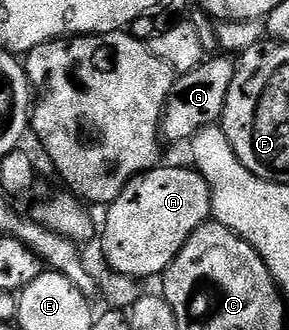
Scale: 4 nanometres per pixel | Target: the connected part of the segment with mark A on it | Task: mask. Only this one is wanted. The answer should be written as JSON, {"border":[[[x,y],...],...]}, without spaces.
{"border":[[[160,165],[136,175],[128,181],[118,197],[106,208],[107,216],[101,219],[101,239],[103,235],[103,255],[107,258],[106,266],[117,273],[125,273],[140,281],[148,281],[162,276],[167,266],[181,253],[185,241],[202,223],[212,218],[211,194],[205,177],[194,166],[166,167]]]}

